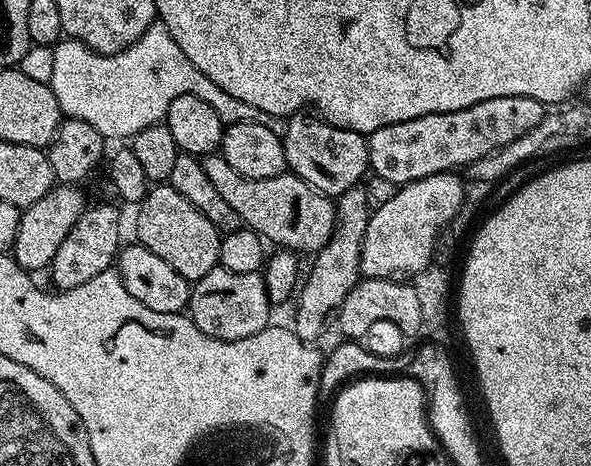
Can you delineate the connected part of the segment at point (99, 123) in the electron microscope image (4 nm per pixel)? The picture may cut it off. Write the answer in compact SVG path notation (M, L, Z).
M154 20L135 44L114 54L100 54L72 40L58 42L53 51L55 64L48 84L55 92L55 100L59 100L62 115L91 124L106 140L132 140L143 128L158 125L164 119L171 100L188 94L211 104L211 108L219 112L221 122L258 122L283 140L287 136L286 119L271 116L271 112L259 112L259 108L235 100L235 96L223 92L219 84L203 76L203 72L183 56L179 44L171 40L171 32L167 32L160 20Z

